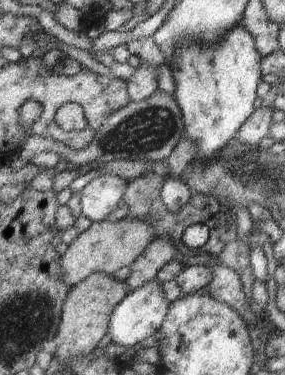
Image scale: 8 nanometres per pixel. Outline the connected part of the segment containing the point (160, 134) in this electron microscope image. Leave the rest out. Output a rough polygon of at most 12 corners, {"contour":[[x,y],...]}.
{"contour":[[155,91],[72,150],[32,132],[21,157],[57,153],[78,167],[93,161],[163,163],[185,139],[174,98]]}

